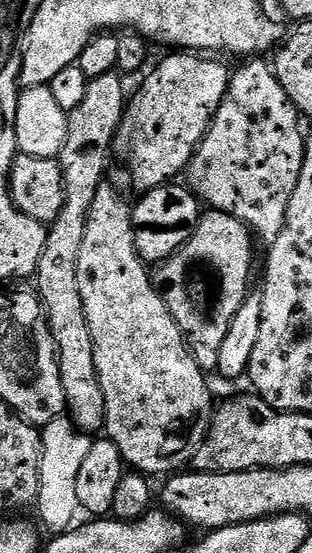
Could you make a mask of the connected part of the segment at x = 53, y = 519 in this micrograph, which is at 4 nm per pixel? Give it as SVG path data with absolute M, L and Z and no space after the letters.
M64 415L53 419L48 425L42 426L43 454L41 455L41 487L39 488L39 500L37 510L39 517L43 520L42 528L48 529L48 534L58 535L66 533L68 529L76 524L75 516L80 516L79 500L77 499L77 471L81 471L81 463L85 463L85 455L89 455L89 447L92 438L84 433L70 416Z

